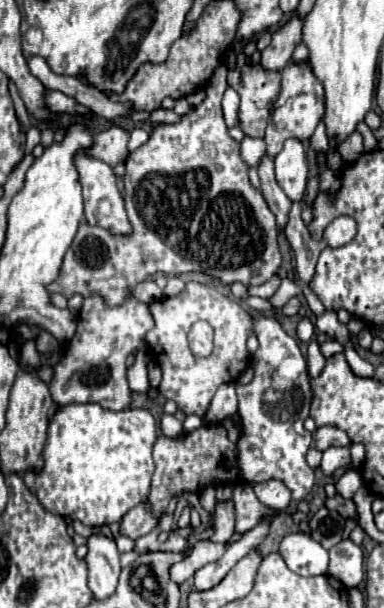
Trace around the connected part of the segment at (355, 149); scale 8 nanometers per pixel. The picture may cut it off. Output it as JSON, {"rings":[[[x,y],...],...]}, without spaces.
{"rings":[[[352,134],[349,138],[339,143],[337,151],[343,157],[344,161],[353,164],[353,162],[364,153],[363,148],[363,138],[361,134]]]}

